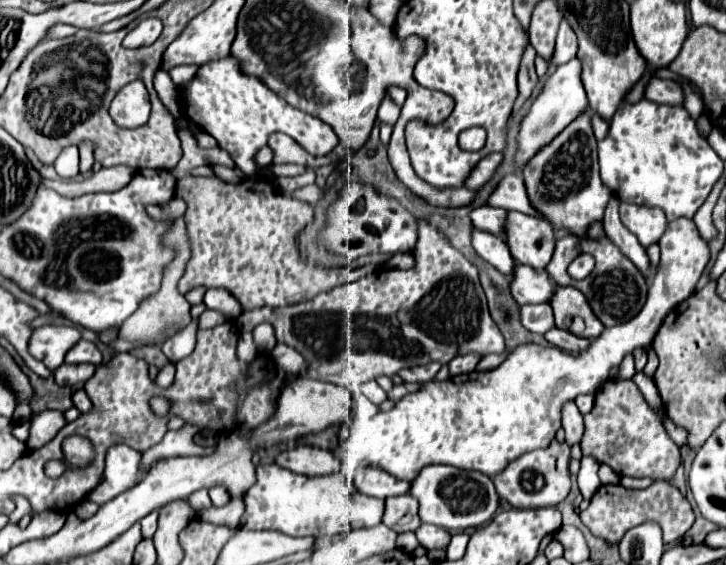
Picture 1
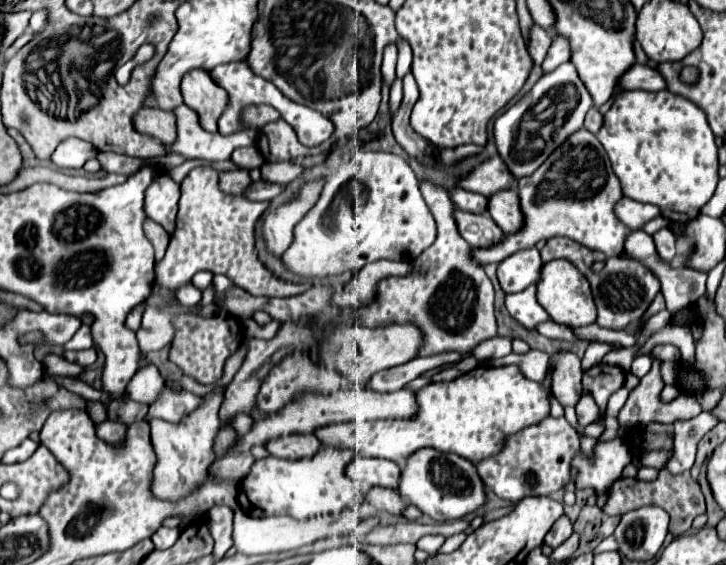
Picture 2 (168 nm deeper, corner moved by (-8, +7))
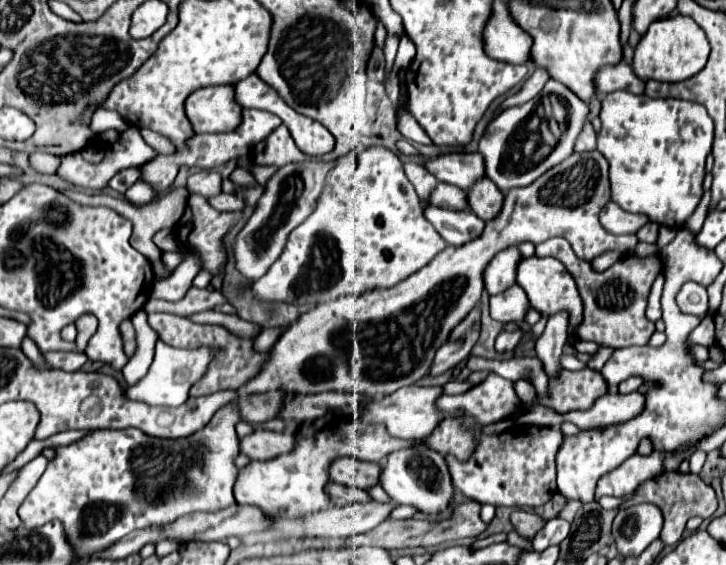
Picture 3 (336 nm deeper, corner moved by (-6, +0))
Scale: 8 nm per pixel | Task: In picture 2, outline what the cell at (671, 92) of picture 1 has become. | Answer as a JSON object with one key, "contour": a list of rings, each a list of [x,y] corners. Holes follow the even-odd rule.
{"contour":[[[634,64],[622,78],[620,78],[620,86],[624,90],[648,90],[648,92],[658,92],[658,90],[666,90],[666,80],[664,76],[650,66],[642,66],[642,64]]]}

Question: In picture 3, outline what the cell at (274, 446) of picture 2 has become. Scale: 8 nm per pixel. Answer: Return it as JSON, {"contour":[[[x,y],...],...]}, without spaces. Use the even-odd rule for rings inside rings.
{"contour":[[[254,429],[250,435],[240,439],[240,453],[260,461],[288,453],[292,451],[292,447],[294,447],[292,435],[270,431],[270,429]]]}

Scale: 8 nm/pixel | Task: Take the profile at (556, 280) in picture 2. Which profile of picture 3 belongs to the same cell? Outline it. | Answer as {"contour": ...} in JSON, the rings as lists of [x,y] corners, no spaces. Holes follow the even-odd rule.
{"contour":[[[524,257],[520,259],[518,263],[518,269],[516,269],[516,283],[526,291],[528,295],[528,301],[530,305],[540,311],[540,313],[546,313],[546,315],[554,315],[556,311],[568,311],[570,313],[570,341],[574,341],[574,329],[576,329],[576,323],[580,321],[580,315],[582,315],[582,299],[578,295],[578,289],[576,289],[576,283],[574,279],[568,275],[568,271],[564,269],[564,265],[552,257]]]}

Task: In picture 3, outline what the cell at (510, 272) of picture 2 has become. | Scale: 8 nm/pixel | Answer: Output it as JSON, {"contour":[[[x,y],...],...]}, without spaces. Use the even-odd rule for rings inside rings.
{"contour":[[[506,247],[500,253],[494,255],[494,259],[486,265],[482,279],[484,279],[484,289],[490,295],[496,295],[504,291],[504,287],[516,283],[516,263],[520,261],[520,253],[516,247]]]}

